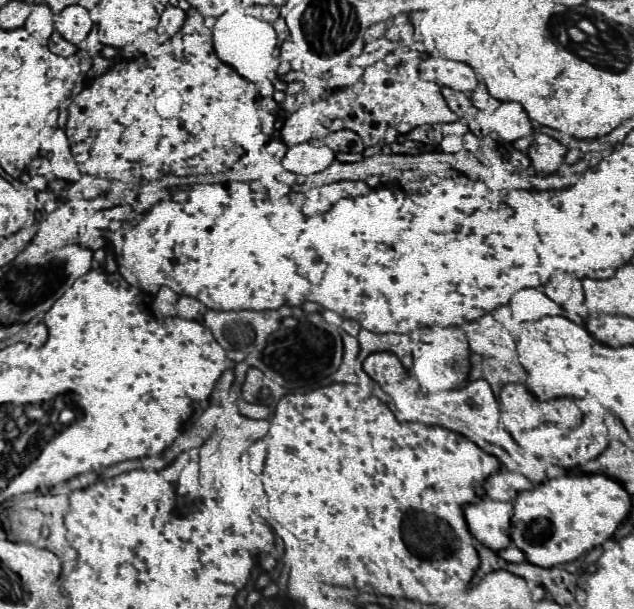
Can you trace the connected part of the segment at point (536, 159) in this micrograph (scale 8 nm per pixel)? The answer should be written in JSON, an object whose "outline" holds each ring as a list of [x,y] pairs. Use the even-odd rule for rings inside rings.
{"outline":[[[539,133],[529,147],[529,159],[533,161],[533,167],[539,173],[555,171],[561,165],[563,155],[565,155],[565,145],[551,139],[545,133]]]}

